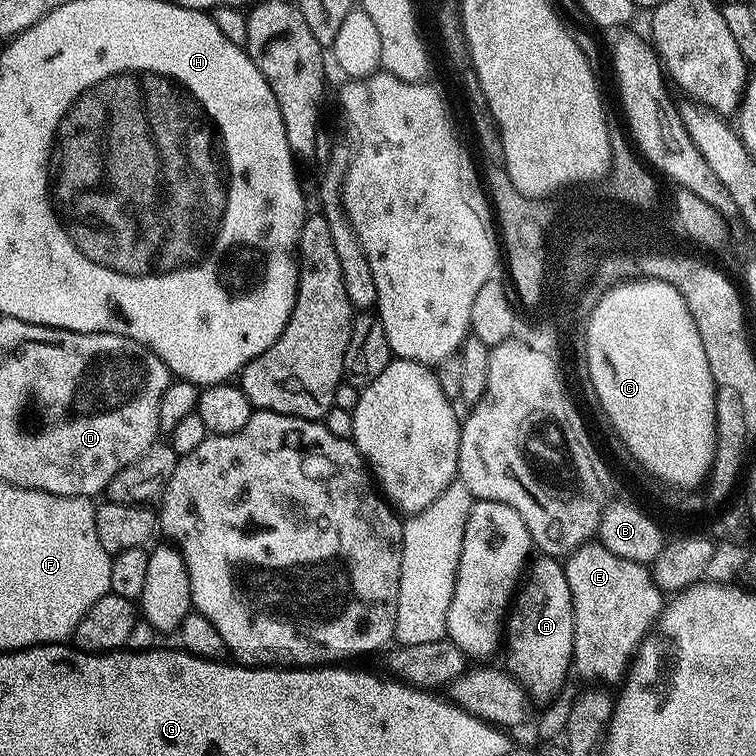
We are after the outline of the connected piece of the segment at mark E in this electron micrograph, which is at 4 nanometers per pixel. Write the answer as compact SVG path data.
M589 542L575 548L563 561L573 602L574 672L600 686L619 685L640 644L655 629L666 603L665 593L652 580L652 573L630 558L610 554L606 546Z

